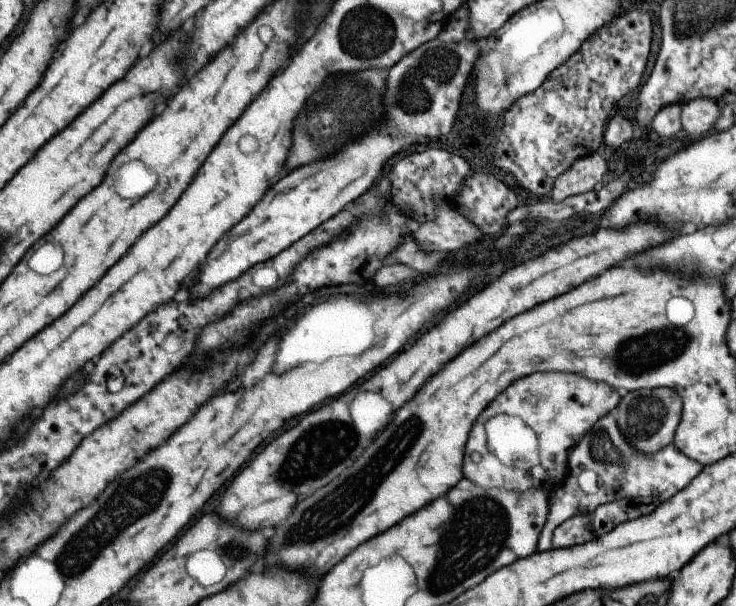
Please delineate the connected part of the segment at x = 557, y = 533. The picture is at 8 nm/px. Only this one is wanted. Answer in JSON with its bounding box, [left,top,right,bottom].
[551,514,594,549]

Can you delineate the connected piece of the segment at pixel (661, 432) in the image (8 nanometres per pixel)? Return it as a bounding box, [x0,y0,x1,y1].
[614,387,682,455]

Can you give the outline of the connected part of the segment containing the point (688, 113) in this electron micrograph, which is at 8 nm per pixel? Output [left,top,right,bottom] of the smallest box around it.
[680,99,720,136]

